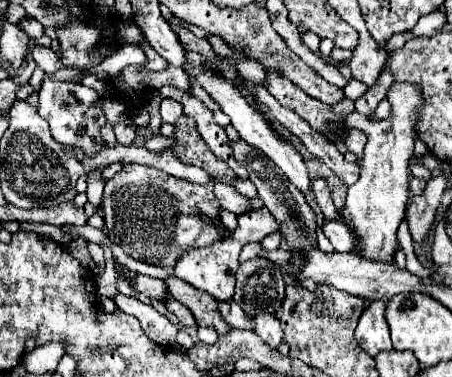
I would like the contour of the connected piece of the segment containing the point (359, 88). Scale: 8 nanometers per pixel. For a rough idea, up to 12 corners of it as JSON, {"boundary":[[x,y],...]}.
{"boundary":[[352,79],[343,89],[345,96],[357,100],[368,87]]}

